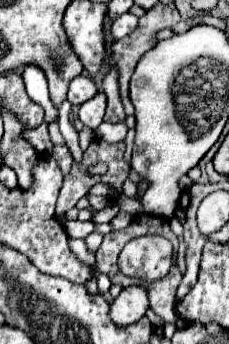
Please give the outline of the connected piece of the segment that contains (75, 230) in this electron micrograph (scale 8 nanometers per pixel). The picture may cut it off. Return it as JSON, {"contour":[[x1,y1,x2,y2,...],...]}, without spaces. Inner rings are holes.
{"contour":[[72,220,72,222,66,222,64,228,66,228,66,232,68,232,70,238,86,238,86,236,94,230,94,226,92,226,90,220,88,220,88,222]]}

